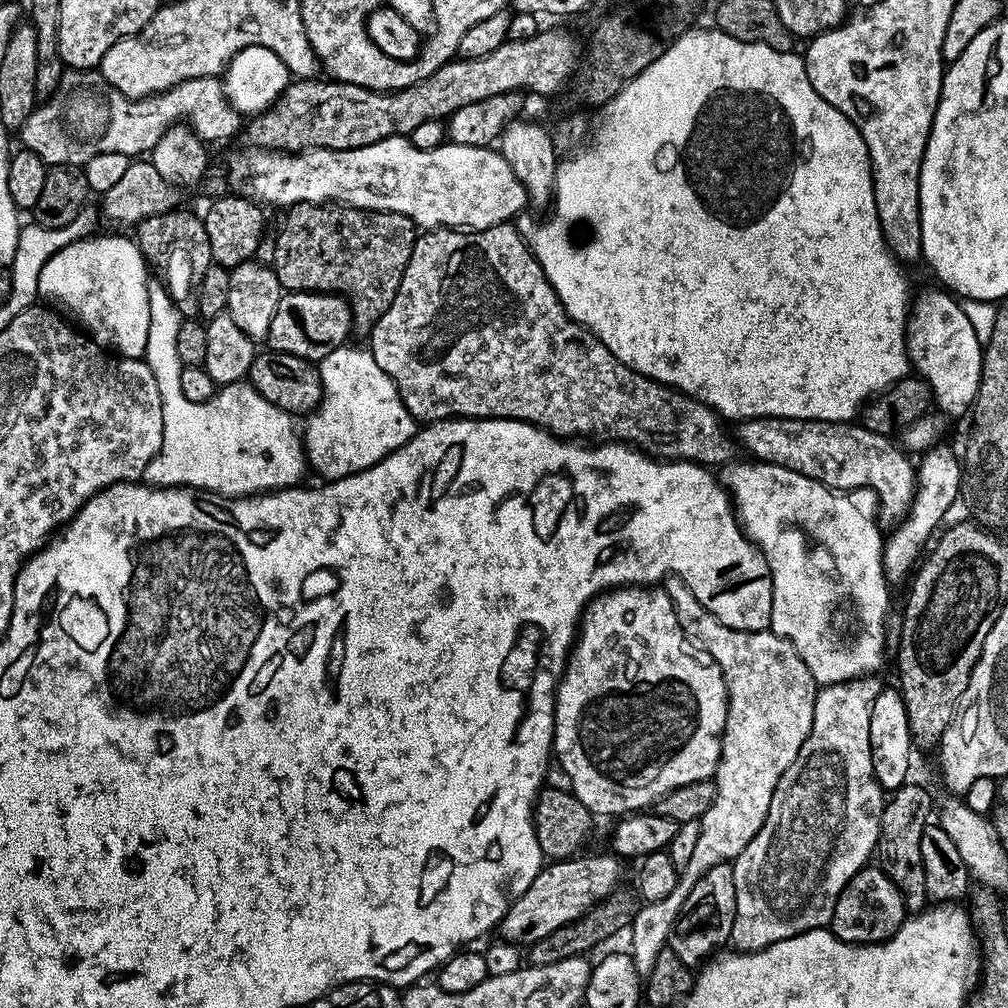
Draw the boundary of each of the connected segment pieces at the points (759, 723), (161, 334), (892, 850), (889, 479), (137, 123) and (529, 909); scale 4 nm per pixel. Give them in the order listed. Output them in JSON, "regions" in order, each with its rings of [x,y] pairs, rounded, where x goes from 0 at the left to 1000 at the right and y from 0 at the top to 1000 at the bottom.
{"regions":[[[[660,570],[657,582],[665,597],[669,601],[669,609],[673,613],[673,621],[677,621],[680,632],[691,635],[699,643],[701,654],[708,656],[716,665],[718,670],[718,680],[722,686],[722,707],[720,708],[720,720],[718,721],[718,731],[714,733],[714,755],[710,761],[710,791],[700,804],[700,808],[694,813],[694,826],[692,835],[688,838],[688,847],[685,850],[685,855],[675,862],[673,879],[669,879],[669,884],[662,891],[657,891],[657,895],[639,897],[631,904],[631,910],[627,913],[625,947],[633,966],[637,970],[643,969],[645,962],[649,958],[649,950],[662,938],[664,929],[667,928],[669,915],[677,903],[678,896],[681,895],[682,888],[686,881],[702,863],[713,857],[720,857],[730,852],[736,843],[752,827],[756,815],[760,812],[760,804],[764,804],[764,792],[768,792],[768,784],[772,780],[772,772],[780,768],[784,756],[792,752],[792,744],[796,744],[796,736],[804,728],[804,720],[808,712],[808,696],[812,680],[810,674],[804,669],[800,657],[788,645],[788,641],[782,635],[768,630],[764,625],[756,627],[730,627],[724,621],[712,617],[692,593],[688,593],[688,585],[681,581],[679,572]]],[[[155,276],[148,277],[147,295],[149,296],[149,331],[145,339],[145,356],[149,367],[153,371],[153,375],[157,379],[157,391],[161,391],[161,442],[159,449],[152,454],[149,462],[145,462],[141,473],[142,479],[150,480],[156,484],[199,484],[205,488],[215,488],[217,492],[253,492],[259,488],[272,488],[276,484],[292,484],[299,479],[298,476],[304,469],[304,453],[302,451],[302,442],[300,439],[299,430],[296,428],[296,421],[287,410],[282,409],[276,403],[272,403],[268,399],[264,399],[264,395],[260,395],[260,391],[256,391],[256,387],[252,387],[252,383],[246,380],[245,376],[237,377],[231,381],[223,381],[217,386],[216,395],[205,397],[204,399],[188,399],[185,395],[185,391],[181,391],[181,379],[179,371],[181,362],[179,356],[171,350],[175,348],[175,336],[177,335],[177,323],[181,316],[181,310],[174,299],[171,298],[169,292],[163,286],[159,278]]],[[[899,776],[888,783],[878,795],[875,812],[872,813],[869,851],[871,859],[895,887],[898,904],[908,907],[916,904],[921,897],[913,833],[918,819],[923,815],[925,792],[917,781],[905,777]]],[[[757,413],[733,418],[728,433],[733,443],[743,448],[755,460],[771,460],[780,466],[788,466],[805,476],[811,476],[821,484],[828,484],[834,490],[844,489],[844,484],[866,484],[873,495],[873,504],[884,518],[892,518],[901,511],[905,503],[905,491],[909,489],[909,464],[903,457],[902,449],[892,439],[875,431],[859,427],[852,419],[819,419],[818,417],[789,417]]],[[[67,67],[61,75],[61,80],[58,81],[57,88],[54,89],[52,95],[48,96],[30,113],[30,117],[21,125],[18,132],[19,141],[23,146],[29,147],[34,153],[38,153],[38,157],[42,157],[45,163],[51,165],[53,163],[78,163],[80,165],[89,161],[89,157],[94,157],[97,153],[121,153],[128,157],[138,156],[140,153],[150,152],[151,147],[157,141],[157,137],[161,137],[161,133],[165,133],[167,127],[171,127],[174,123],[185,121],[188,127],[193,129],[195,135],[203,141],[209,139],[226,139],[234,130],[239,130],[240,113],[232,104],[226,100],[226,94],[222,91],[221,78],[213,75],[201,75],[200,77],[188,77],[183,79],[177,85],[173,85],[164,91],[158,91],[156,95],[143,95],[139,99],[131,99],[121,89],[117,89],[113,85],[109,85],[109,81],[105,81],[105,77],[97,69],[88,69],[86,67]]],[[[595,845],[592,849],[572,847],[565,853],[541,856],[530,875],[526,875],[524,882],[509,895],[496,912],[495,932],[513,938],[526,938],[534,935],[534,931],[550,927],[554,919],[562,919],[577,911],[577,907],[584,905],[590,897],[597,895],[606,885],[616,880],[616,854],[610,848],[600,845]]]]}

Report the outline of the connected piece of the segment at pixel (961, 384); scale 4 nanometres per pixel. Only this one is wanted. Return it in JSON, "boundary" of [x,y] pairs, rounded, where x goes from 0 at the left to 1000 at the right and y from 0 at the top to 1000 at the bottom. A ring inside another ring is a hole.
{"boundary":[[[939,289],[917,290],[913,295],[906,297],[903,302],[901,312],[901,355],[908,372],[914,377],[918,377],[925,385],[925,396],[928,404],[932,406],[938,414],[952,413],[956,408],[968,400],[970,383],[974,375],[974,355],[976,354],[976,341],[966,331],[966,323],[962,315],[956,310],[956,303],[947,293]]]}

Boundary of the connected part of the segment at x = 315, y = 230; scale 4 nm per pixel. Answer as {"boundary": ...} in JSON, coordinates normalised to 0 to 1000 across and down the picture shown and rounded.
{"boundary":[[[292,202],[281,211],[282,223],[272,234],[272,252],[268,264],[274,270],[279,287],[287,290],[332,290],[349,305],[352,328],[368,330],[369,324],[387,308],[399,272],[413,243],[415,223],[403,212],[376,210],[366,206],[347,206],[344,202]]]}

